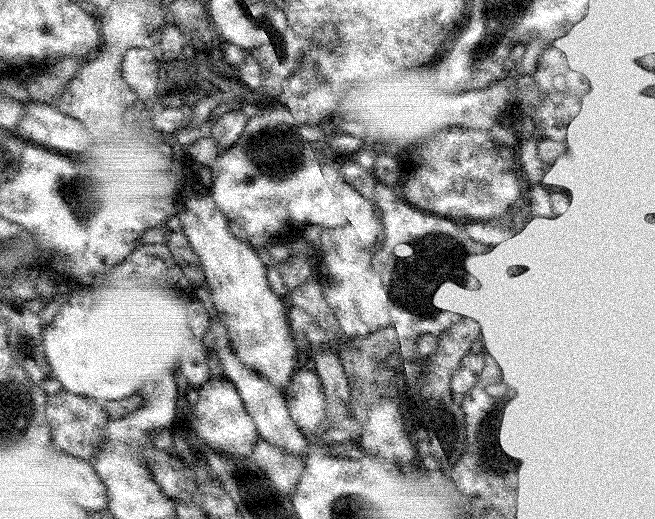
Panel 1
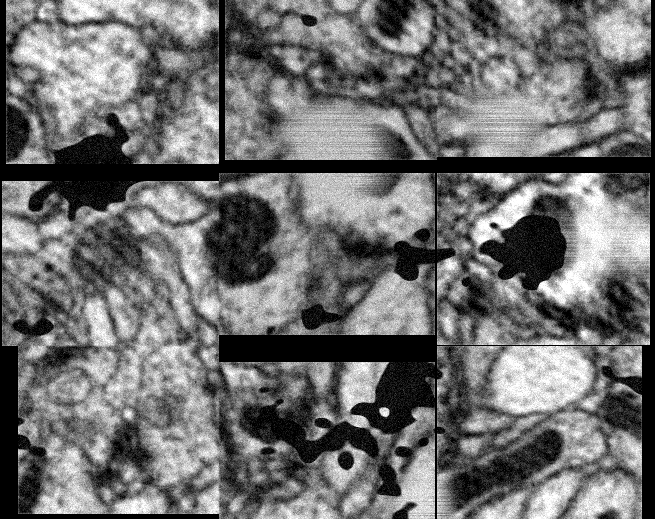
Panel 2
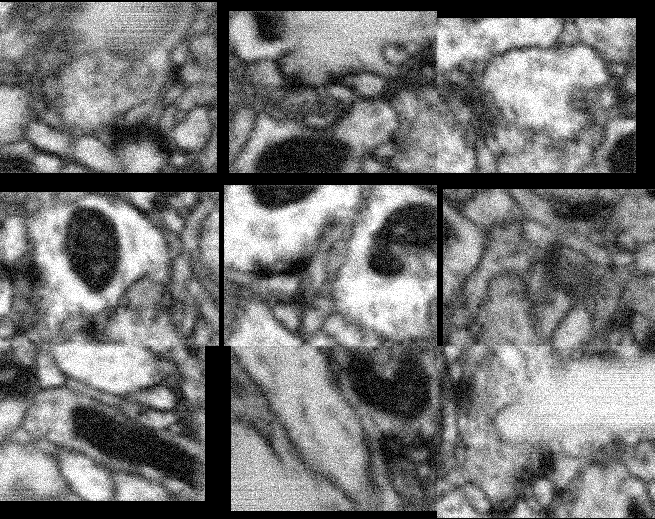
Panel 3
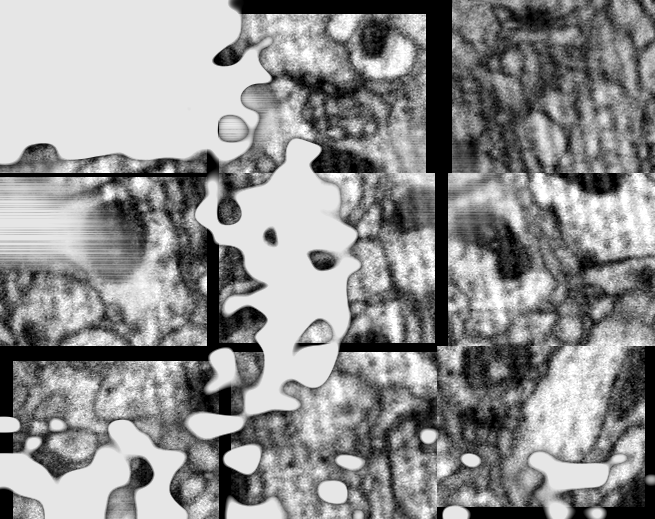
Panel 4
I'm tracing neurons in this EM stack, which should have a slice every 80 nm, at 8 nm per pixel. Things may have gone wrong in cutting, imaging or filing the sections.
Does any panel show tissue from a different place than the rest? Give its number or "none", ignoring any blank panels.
none

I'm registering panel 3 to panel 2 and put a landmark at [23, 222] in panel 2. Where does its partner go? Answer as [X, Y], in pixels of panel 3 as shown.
[647, 249]

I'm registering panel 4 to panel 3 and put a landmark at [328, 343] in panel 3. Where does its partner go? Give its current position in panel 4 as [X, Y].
[562, 336]

